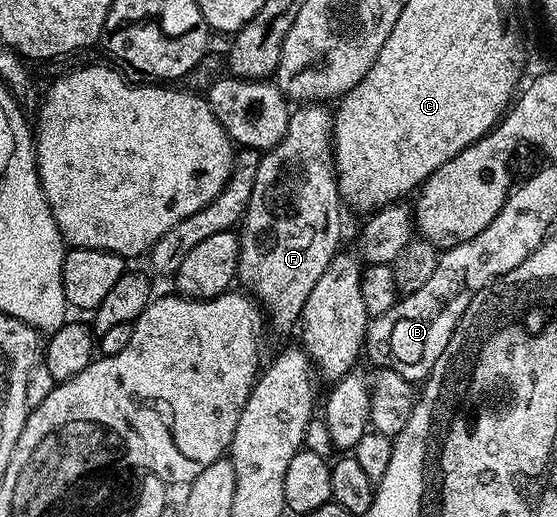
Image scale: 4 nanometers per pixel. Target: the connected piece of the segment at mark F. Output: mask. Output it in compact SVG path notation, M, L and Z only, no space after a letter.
M304 102L299 106L291 109L286 126L286 134L282 142L278 142L274 147L267 149L261 155L258 162L258 175L254 178L254 194L250 194L248 209L244 211L244 219L238 228L240 237L240 257L238 258L238 270L236 271L239 283L244 283L243 287L258 301L261 309L266 313L267 319L280 332L288 332L297 327L302 310L306 306L306 298L310 298L310 290L314 290L314 282L322 277L323 271L326 270L332 259L338 253L340 244L340 208L342 201L340 191L336 185L336 169L334 167L334 157L332 155L332 118L333 113L328 112L323 103Z

